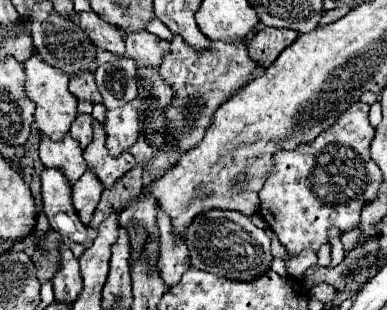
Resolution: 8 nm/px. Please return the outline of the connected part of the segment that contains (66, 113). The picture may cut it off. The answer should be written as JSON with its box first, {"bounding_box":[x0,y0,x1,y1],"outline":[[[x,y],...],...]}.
{"bounding_box":[23,51,77,139],"outline":[[[33,51],[33,55],[23,65],[25,65],[25,75],[27,75],[25,93],[37,105],[37,109],[35,109],[37,129],[51,139],[61,139],[63,135],[69,133],[69,127],[71,127],[71,123],[77,115],[77,99],[67,89],[69,77],[65,73],[61,73],[57,67],[51,67],[49,63],[43,63],[43,59],[37,51]]]}

